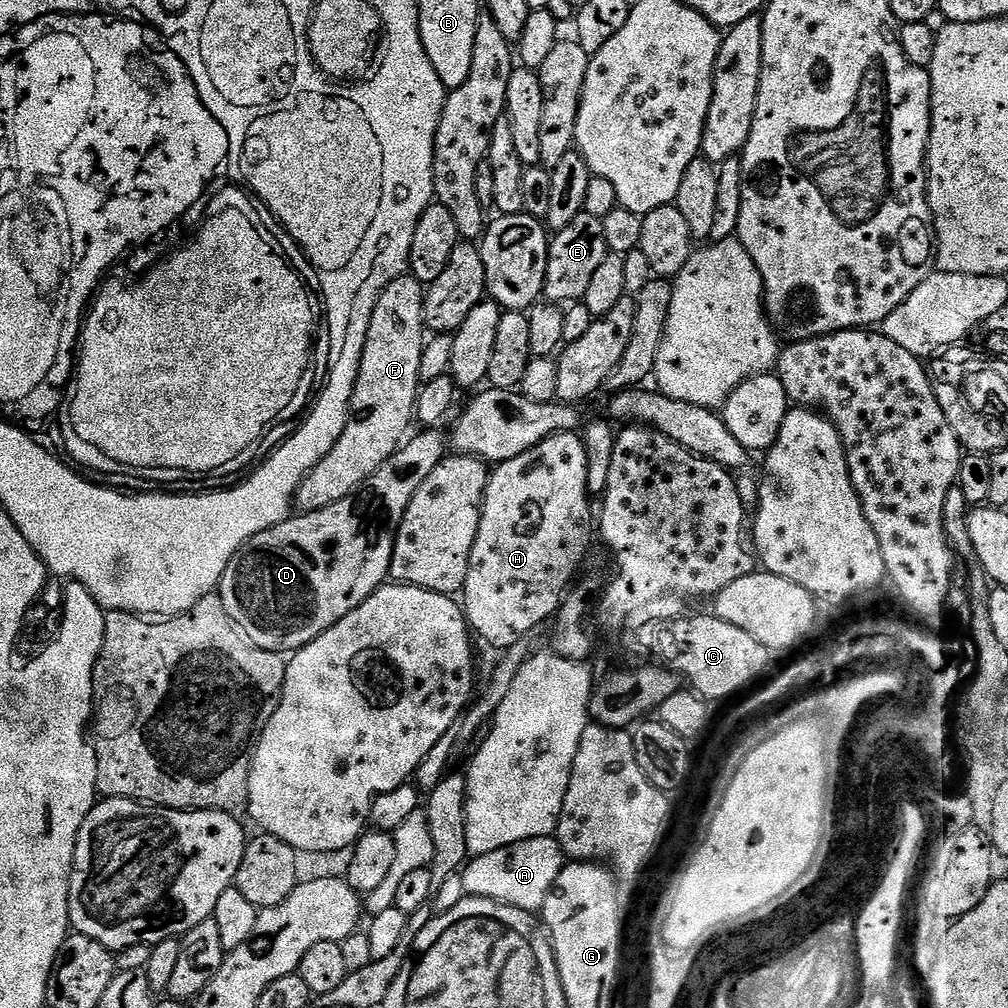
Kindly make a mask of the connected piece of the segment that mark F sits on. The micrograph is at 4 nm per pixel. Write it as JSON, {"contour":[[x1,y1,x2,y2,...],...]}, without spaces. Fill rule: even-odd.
{"contour":[[410,274,399,276,380,291,370,318,370,330,366,330,366,346,342,438,334,442,334,450,330,450,318,466,304,475,294,501,301,513,326,510,326,506,355,492,356,487,386,462,386,458,399,450,409,435,408,427,414,424,416,415,416,395,422,387,420,367,426,343,422,314,425,291,425,285,419,284]]}

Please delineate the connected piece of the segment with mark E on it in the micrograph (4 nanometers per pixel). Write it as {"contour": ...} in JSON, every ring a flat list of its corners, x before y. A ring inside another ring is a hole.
{"contour":[[580,212,570,226,555,233,548,245,548,261,544,275,543,299,549,304,567,306,573,302,583,301,586,290,598,266,610,255,604,237,604,221,601,217]]}

